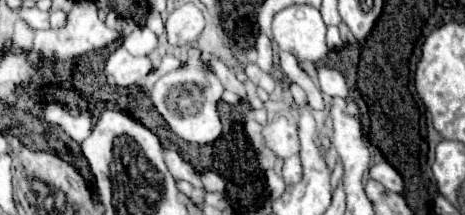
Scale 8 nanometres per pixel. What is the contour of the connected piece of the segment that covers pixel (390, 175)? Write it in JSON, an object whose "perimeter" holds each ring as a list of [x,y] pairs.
{"perimeter":[[[388,161],[374,163],[370,167],[370,177],[376,179],[376,181],[380,181],[386,189],[390,189],[394,193],[402,193],[402,189],[404,189],[404,183],[402,183],[400,173]]]}

